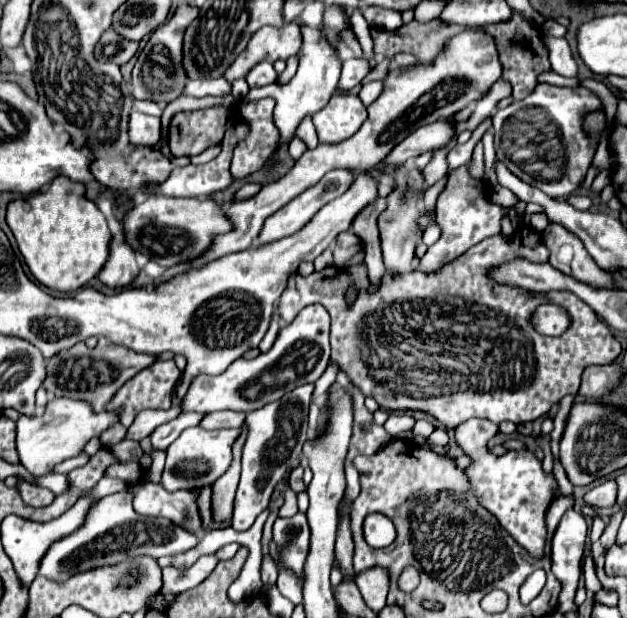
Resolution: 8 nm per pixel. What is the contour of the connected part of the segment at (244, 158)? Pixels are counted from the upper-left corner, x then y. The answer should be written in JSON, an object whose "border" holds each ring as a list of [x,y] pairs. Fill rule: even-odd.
{"border":[[[264,98],[238,108],[238,116],[250,122],[250,134],[234,148],[230,172],[234,178],[244,178],[252,172],[262,170],[270,154],[278,148],[278,128],[272,120],[274,100]]]}

